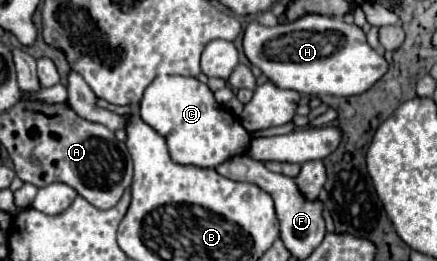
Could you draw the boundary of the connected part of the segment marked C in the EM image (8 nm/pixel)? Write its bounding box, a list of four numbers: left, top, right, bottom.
[139,77,251,169]

